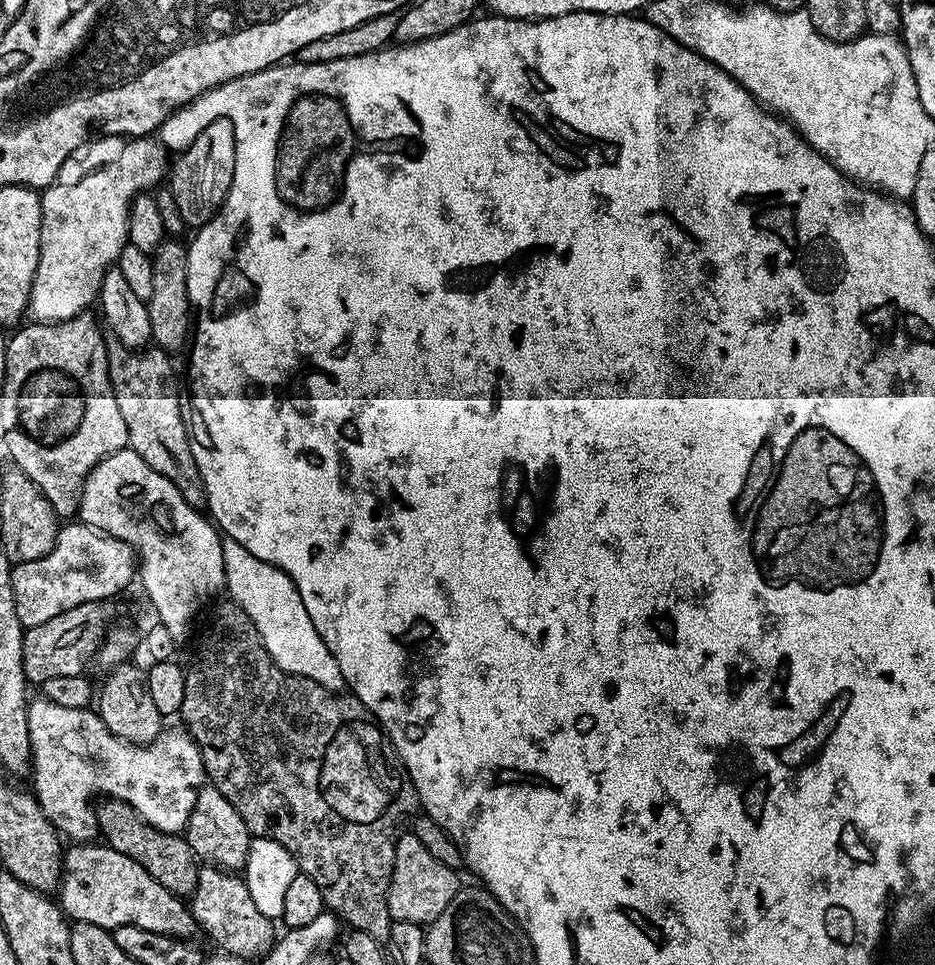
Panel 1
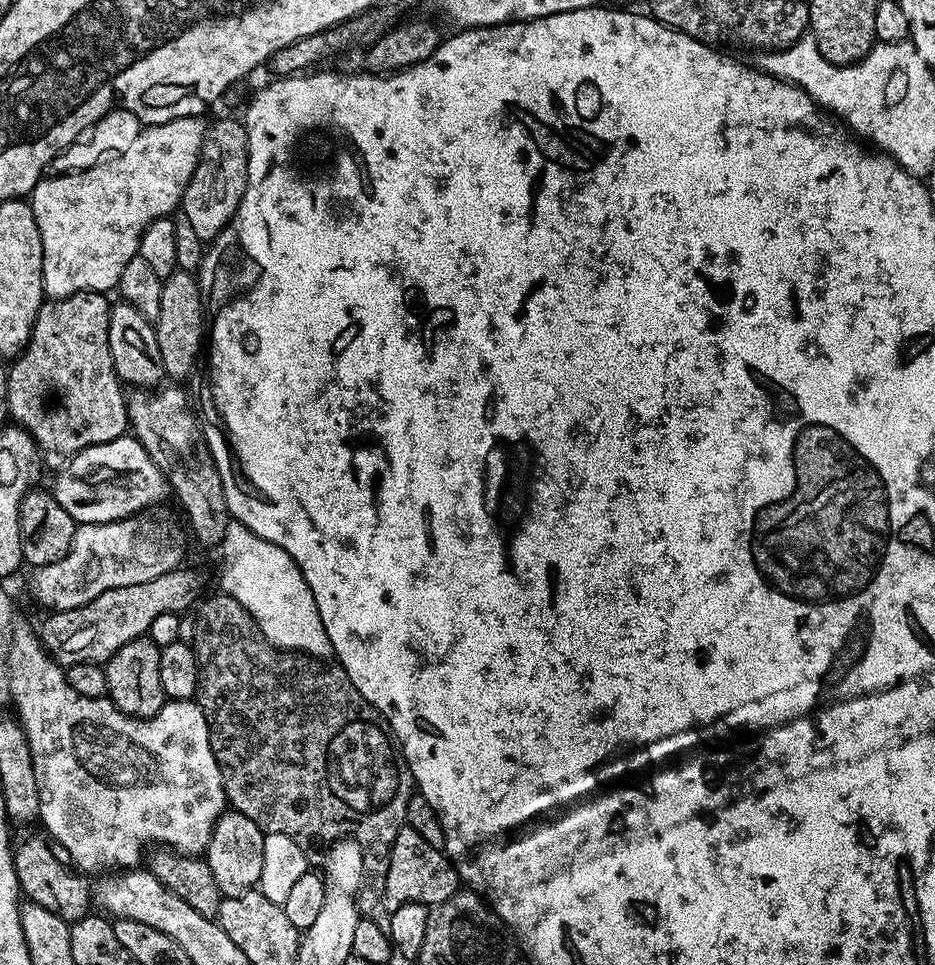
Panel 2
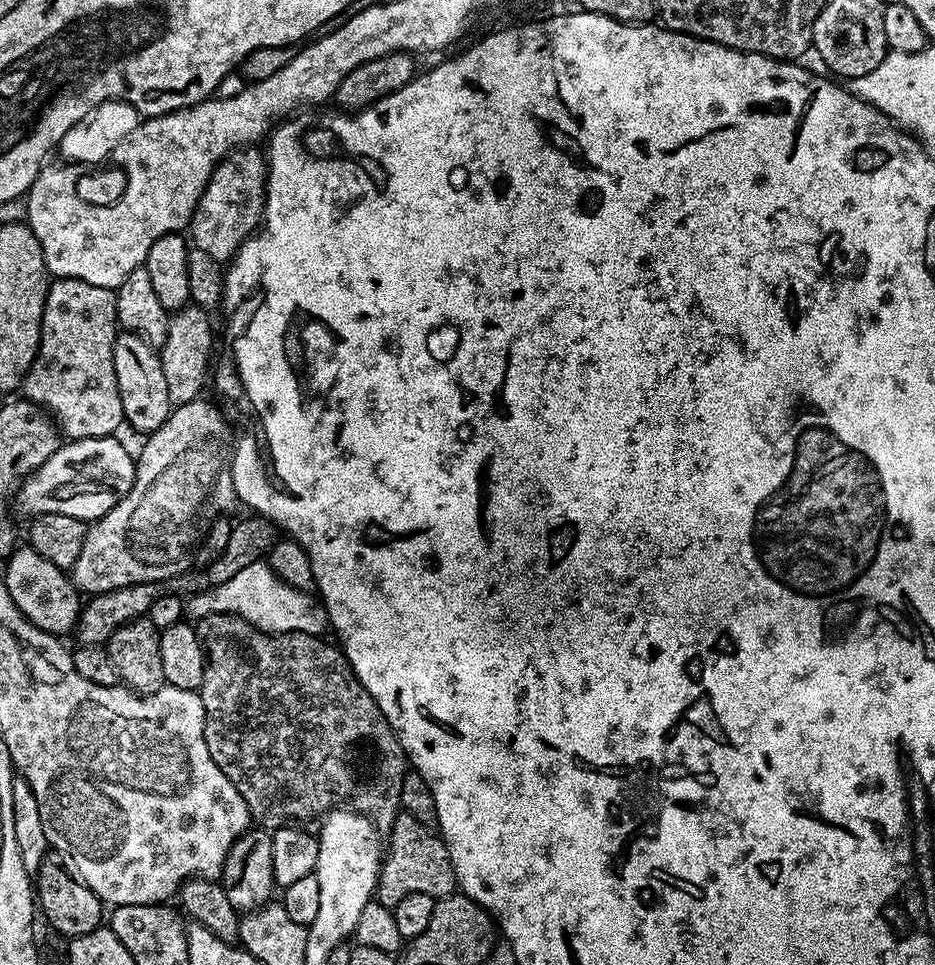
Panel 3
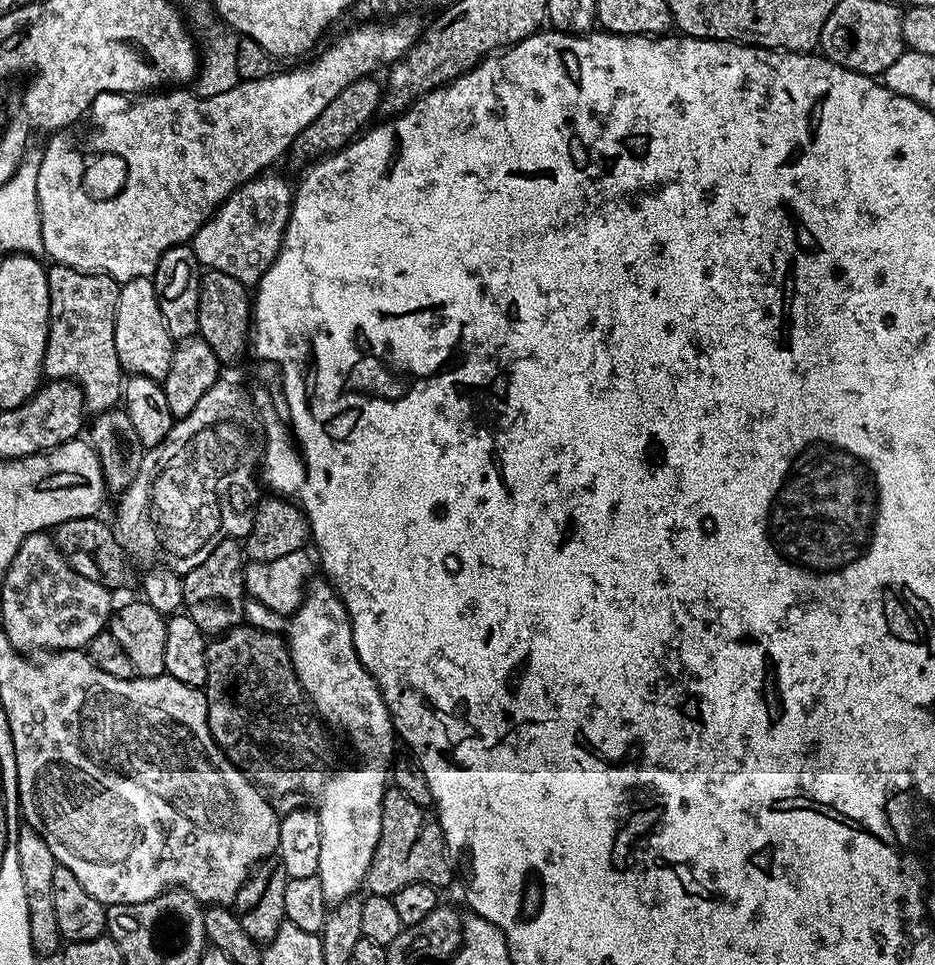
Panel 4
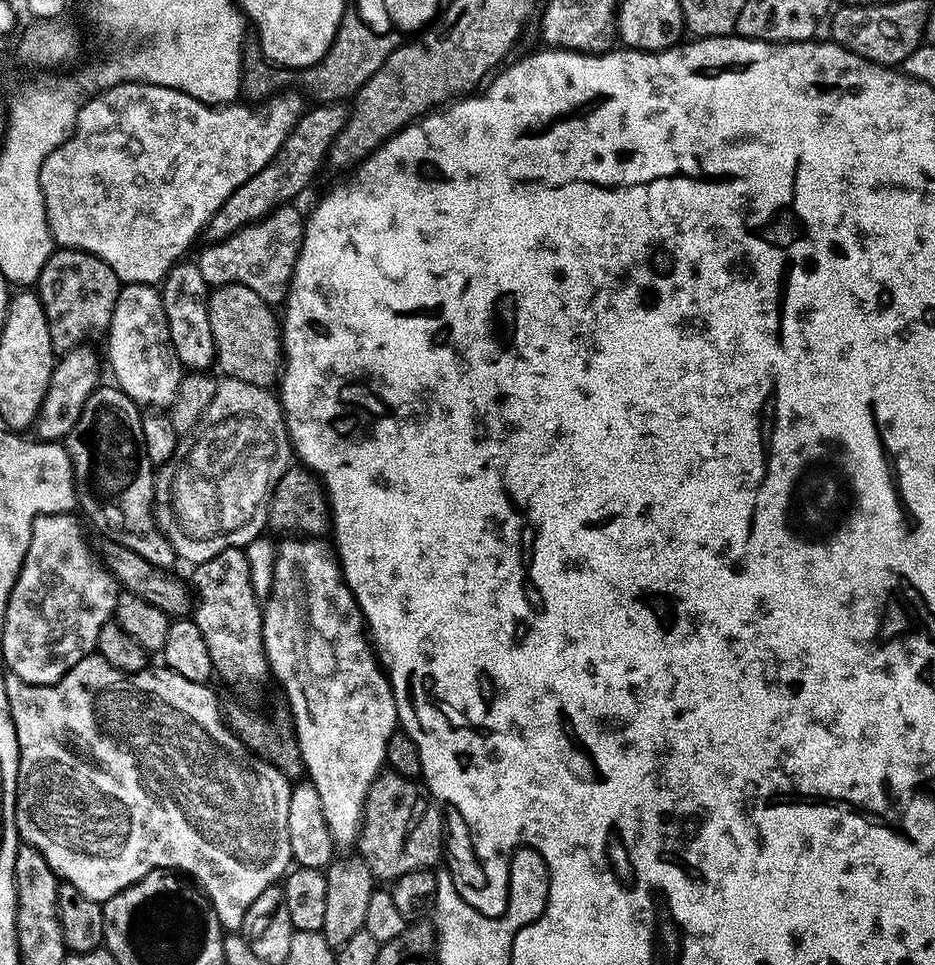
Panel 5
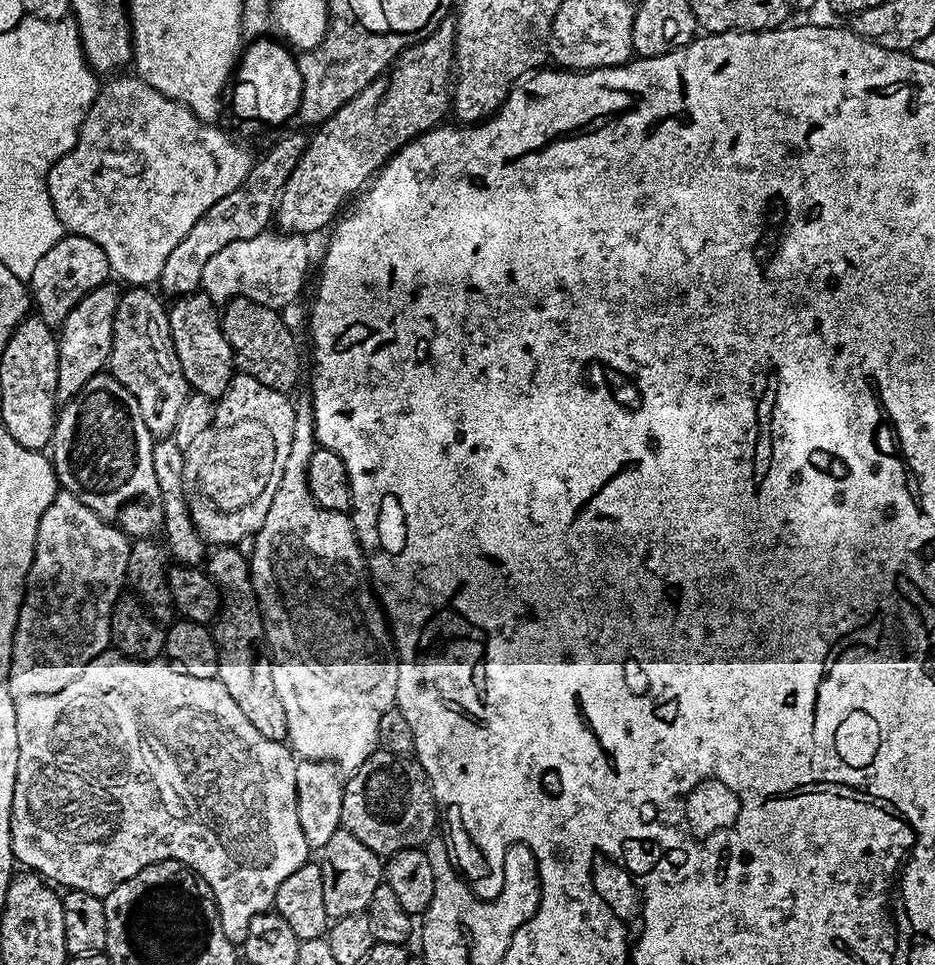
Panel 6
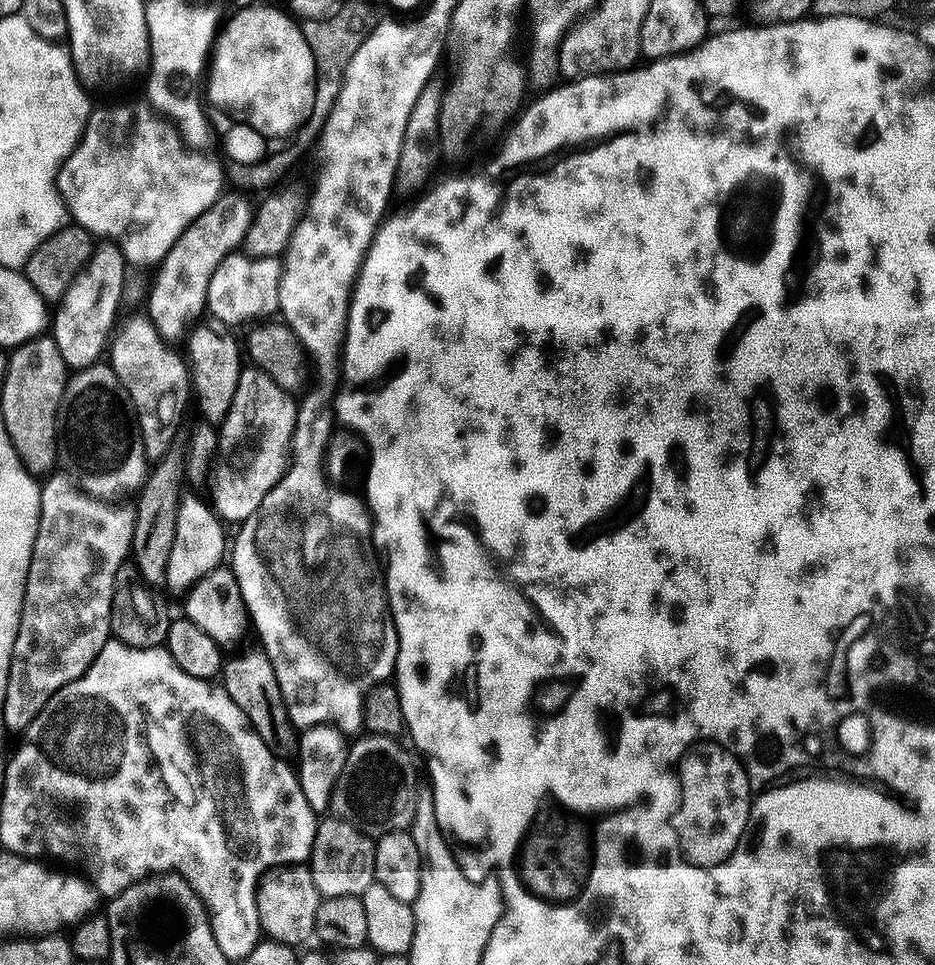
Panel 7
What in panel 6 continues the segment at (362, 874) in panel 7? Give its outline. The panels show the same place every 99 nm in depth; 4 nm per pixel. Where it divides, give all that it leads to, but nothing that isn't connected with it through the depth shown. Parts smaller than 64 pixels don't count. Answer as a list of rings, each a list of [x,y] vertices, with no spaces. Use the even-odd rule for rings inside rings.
[[[340,827],[318,850],[318,863],[322,874],[322,898],[326,901],[326,914],[337,920],[350,914],[367,913],[370,898],[382,882],[382,860],[368,846],[362,846],[354,834]]]

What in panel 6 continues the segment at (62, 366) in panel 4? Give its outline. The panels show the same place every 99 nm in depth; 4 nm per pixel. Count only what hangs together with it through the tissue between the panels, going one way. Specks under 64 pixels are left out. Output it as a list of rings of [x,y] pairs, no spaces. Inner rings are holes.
[[[65,234],[61,240],[54,242],[54,246],[50,246],[50,250],[46,250],[46,254],[42,254],[38,266],[34,266],[30,300],[35,315],[44,320],[49,328],[59,329],[66,314],[70,314],[70,310],[74,310],[82,298],[105,287],[103,284],[107,282],[108,276],[110,277],[108,259],[98,242],[90,242],[90,238],[85,236]]]

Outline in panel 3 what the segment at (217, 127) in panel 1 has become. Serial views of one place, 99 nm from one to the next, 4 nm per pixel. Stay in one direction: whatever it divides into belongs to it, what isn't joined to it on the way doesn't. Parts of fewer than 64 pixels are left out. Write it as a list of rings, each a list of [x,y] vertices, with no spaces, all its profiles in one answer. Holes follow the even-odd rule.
[[[259,147],[232,149],[212,171],[210,182],[194,210],[190,225],[191,243],[206,250],[210,258],[221,262],[231,261],[236,251],[259,229],[263,221],[267,178],[268,162]]]

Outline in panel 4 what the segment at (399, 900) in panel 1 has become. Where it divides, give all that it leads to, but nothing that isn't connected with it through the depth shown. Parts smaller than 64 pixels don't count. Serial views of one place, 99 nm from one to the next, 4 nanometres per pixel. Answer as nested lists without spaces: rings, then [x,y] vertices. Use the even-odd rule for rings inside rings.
[[[389,787],[382,802],[382,834],[378,834],[378,846],[368,867],[367,891],[373,896],[392,897],[402,886],[414,882],[443,890],[451,882],[452,872],[454,876],[454,864],[439,819],[429,809],[418,806],[418,802],[410,802],[402,790]]]

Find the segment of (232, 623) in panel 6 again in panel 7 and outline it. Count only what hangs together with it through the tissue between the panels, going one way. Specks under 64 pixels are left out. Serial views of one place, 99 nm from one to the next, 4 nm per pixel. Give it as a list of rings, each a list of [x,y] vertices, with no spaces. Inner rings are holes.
[[[263,650],[244,652],[233,660],[225,659],[222,664],[222,687],[228,697],[242,710],[249,724],[257,734],[266,742],[266,746],[277,754],[288,754],[297,747],[298,729],[288,717],[286,702],[280,693],[278,678],[274,674],[274,666],[268,661]]]

